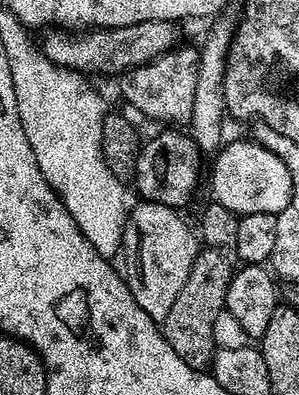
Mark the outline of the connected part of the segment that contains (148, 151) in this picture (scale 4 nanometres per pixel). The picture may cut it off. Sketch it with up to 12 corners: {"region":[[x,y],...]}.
{"region":[[184,130],[145,139],[141,201],[177,210],[200,184],[202,153]]}

